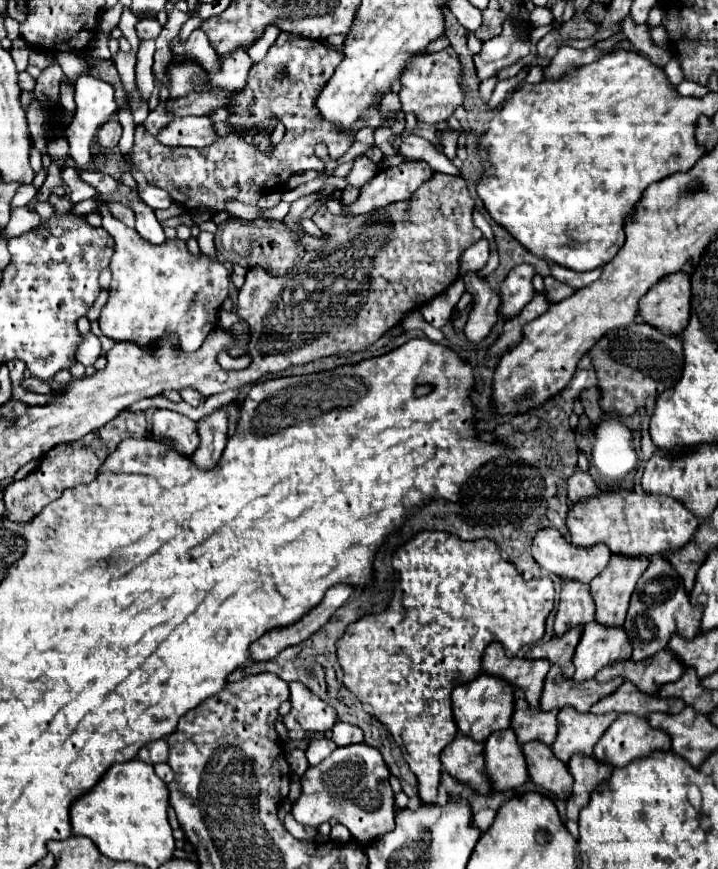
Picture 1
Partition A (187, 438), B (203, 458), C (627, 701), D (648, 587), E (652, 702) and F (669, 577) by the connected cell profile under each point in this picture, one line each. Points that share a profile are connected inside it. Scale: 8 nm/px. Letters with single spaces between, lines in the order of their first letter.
A
B
C E
D F

